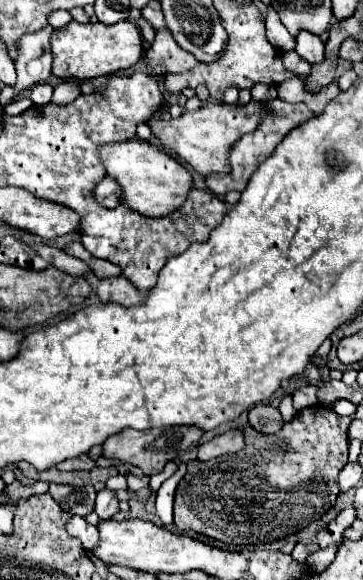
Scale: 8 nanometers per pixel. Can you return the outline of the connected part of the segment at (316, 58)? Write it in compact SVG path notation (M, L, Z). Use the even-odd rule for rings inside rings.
M300 31L300 35L296 37L296 53L306 59L308 63L322 63L324 61L324 43L318 35L312 35L308 31Z

